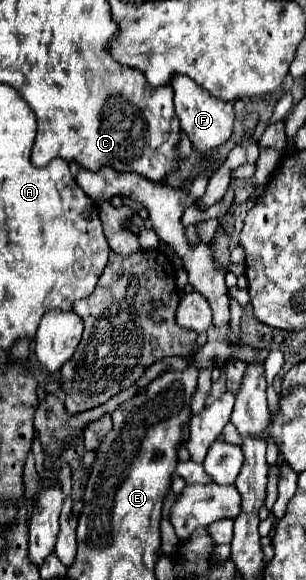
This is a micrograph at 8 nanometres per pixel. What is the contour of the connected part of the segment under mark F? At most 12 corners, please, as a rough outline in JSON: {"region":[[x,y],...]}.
{"region":[[183,74],[171,78],[175,114],[195,150],[221,146],[233,102]]}

